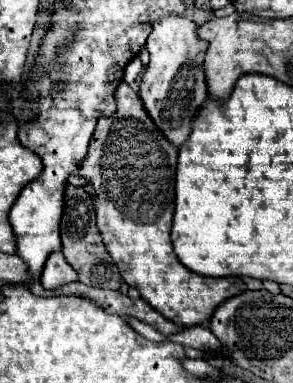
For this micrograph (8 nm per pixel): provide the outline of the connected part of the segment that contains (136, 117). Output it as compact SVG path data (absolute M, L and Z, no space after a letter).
M122 82L116 90L116 114L114 116L100 116L88 156L80 166L80 176L84 176L96 190L94 206L96 206L96 218L98 228L104 238L104 246L108 254L112 256L114 264L118 266L122 278L140 290L142 298L158 310L168 320L180 324L180 326L198 326L210 320L218 304L226 302L230 296L242 294L246 284L242 278L204 278L200 274L190 272L180 260L176 258L172 250L170 240L170 228L172 228L172 216L174 216L174 178L176 178L176 160L178 150L164 138L164 134L156 128L156 124L146 114L140 96Z

